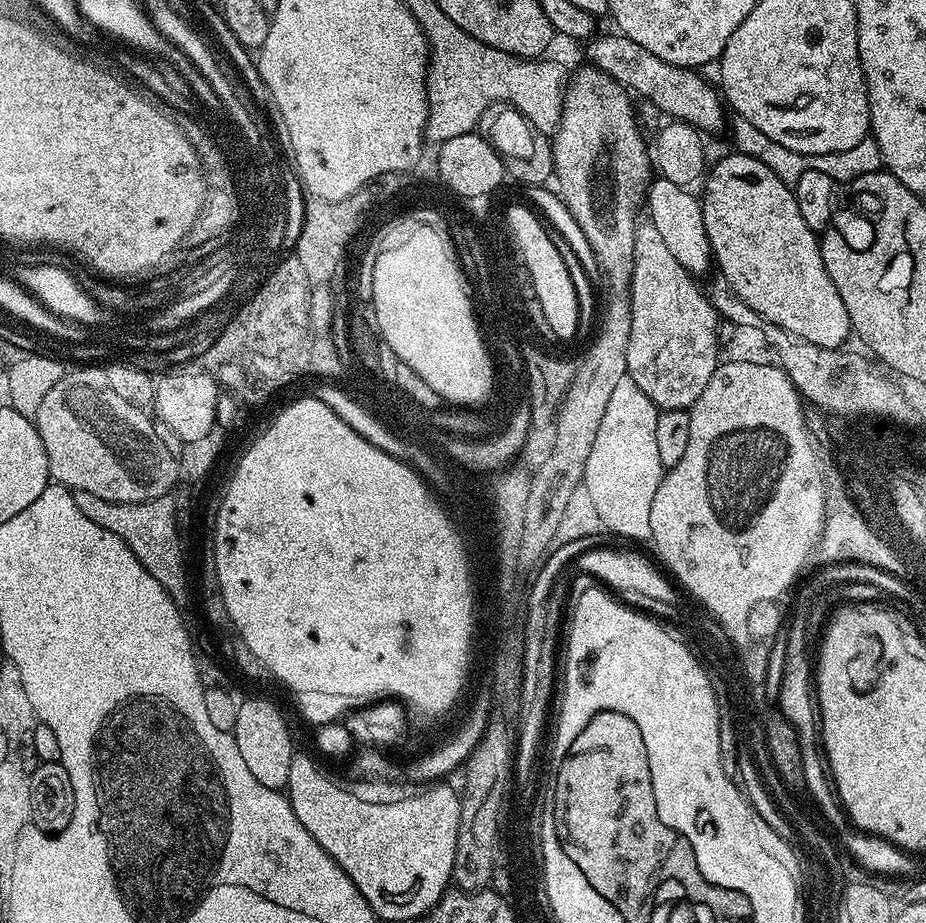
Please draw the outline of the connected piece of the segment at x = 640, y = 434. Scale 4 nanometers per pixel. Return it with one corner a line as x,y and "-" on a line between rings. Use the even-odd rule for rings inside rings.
627,375
614,386
614,394
610,394
610,402
606,405
606,414
602,414
602,426
598,426
598,438
594,438
594,446
590,446
590,458
586,458
586,470
582,481
583,491
588,491
592,499
592,508
596,511
595,519
605,524
609,533
617,532
628,540
651,541
650,505
654,502
654,494
658,494
660,479
666,469
658,458
658,445
655,431
658,430
658,409
654,401
646,396

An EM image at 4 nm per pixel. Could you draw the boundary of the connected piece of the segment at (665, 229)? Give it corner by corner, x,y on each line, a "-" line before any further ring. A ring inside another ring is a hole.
661,176
655,177
648,188
646,210
650,221
658,229
669,251
681,266
694,276
700,276
706,268
712,268
714,257
705,230
703,205
685,186
670,182

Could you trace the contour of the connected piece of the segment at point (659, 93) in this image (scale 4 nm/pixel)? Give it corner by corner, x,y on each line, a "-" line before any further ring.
600,34
587,41
587,59
592,66
605,71
610,78
616,79
621,86
631,90
637,97
652,101
661,113
669,112
668,116
677,121
684,121
705,133
716,132
723,126
725,105
722,103
721,93
717,89
716,93
712,89
715,87
705,80
699,71
668,64
662,58
650,54
650,50
638,46
638,42
634,42
630,37
623,34
615,35

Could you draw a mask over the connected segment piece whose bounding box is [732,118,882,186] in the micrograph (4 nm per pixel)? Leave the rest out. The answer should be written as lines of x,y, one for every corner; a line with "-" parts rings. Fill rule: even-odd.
739,118
733,119
733,121
732,140
736,143
734,145
735,151
762,162
762,166
774,170
778,179
789,186
796,185
798,178
802,178
802,174
807,172
809,167
824,172
834,182
840,182
840,180
848,182
860,176
863,172
874,172
881,167
880,145
872,138
865,138
862,142
858,142
858,146
854,146
845,152
831,152
830,154
811,157
811,160
809,160
809,157
802,155
801,152
795,152
778,142
774,142
774,138
766,138
766,134
762,134
762,130
758,130
758,126
754,126
754,122

